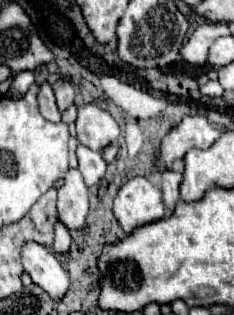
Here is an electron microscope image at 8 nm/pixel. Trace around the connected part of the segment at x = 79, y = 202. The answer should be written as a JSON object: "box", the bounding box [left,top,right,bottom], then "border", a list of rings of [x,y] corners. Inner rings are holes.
{"box":[57,169,89,229],"border":[[[69,169],[63,179],[63,185],[57,189],[57,211],[59,221],[63,221],[67,229],[81,229],[85,225],[89,199],[87,187],[77,169]]]}

